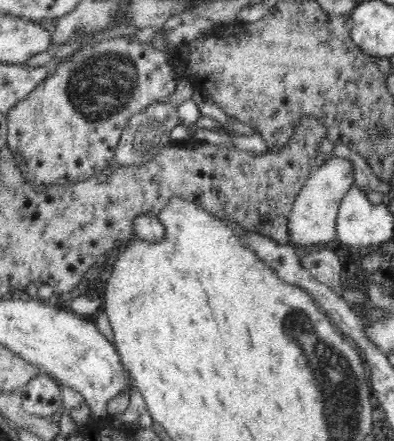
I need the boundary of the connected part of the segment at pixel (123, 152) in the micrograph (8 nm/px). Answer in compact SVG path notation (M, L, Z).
M155 103L151 104L147 109L143 109L141 113L131 117L119 138L118 146L114 153L115 157L112 158L111 163L137 166L151 160L160 149L171 143L170 133L179 124L176 111L177 108L171 106L170 103Z

